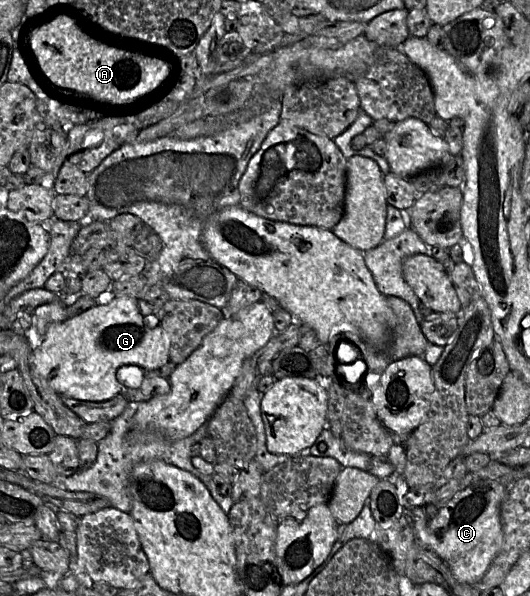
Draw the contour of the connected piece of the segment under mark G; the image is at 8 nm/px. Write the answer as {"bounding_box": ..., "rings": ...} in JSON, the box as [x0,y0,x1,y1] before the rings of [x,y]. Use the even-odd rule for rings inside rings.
{"bounding_box":[32,296,170,401],"rings":[[[130,296],[115,297],[110,302],[86,310],[80,315],[57,322],[48,328],[37,346],[32,350],[35,372],[46,379],[51,388],[62,397],[84,401],[105,401],[117,395],[126,395],[127,390],[138,388],[142,375],[159,369],[169,360],[170,341],[155,315],[144,318],[138,310],[138,300]],[[129,369],[138,371],[140,377],[132,382]]]}

